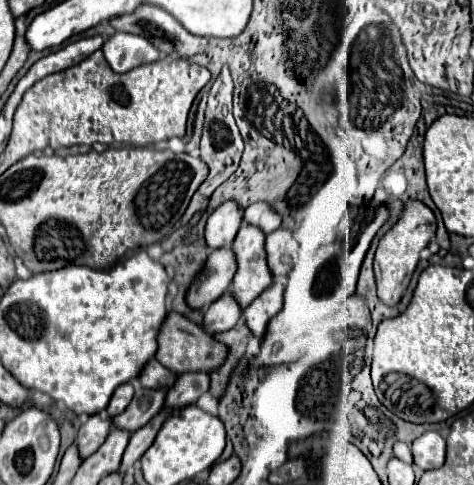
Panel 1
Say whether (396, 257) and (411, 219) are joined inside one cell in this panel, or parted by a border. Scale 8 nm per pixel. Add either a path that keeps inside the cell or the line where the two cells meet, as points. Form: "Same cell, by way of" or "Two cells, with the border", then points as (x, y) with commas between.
Same cell, by way of (403, 240)

